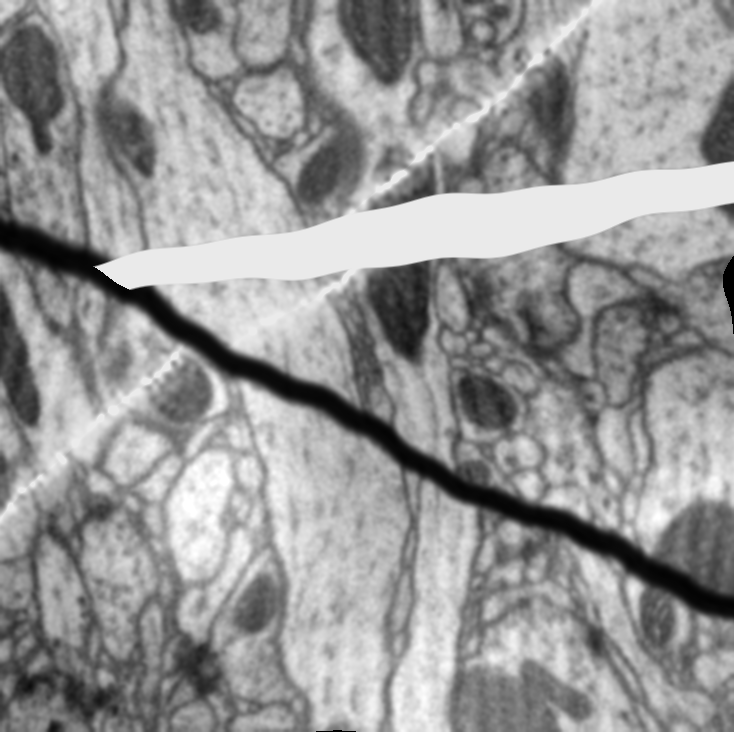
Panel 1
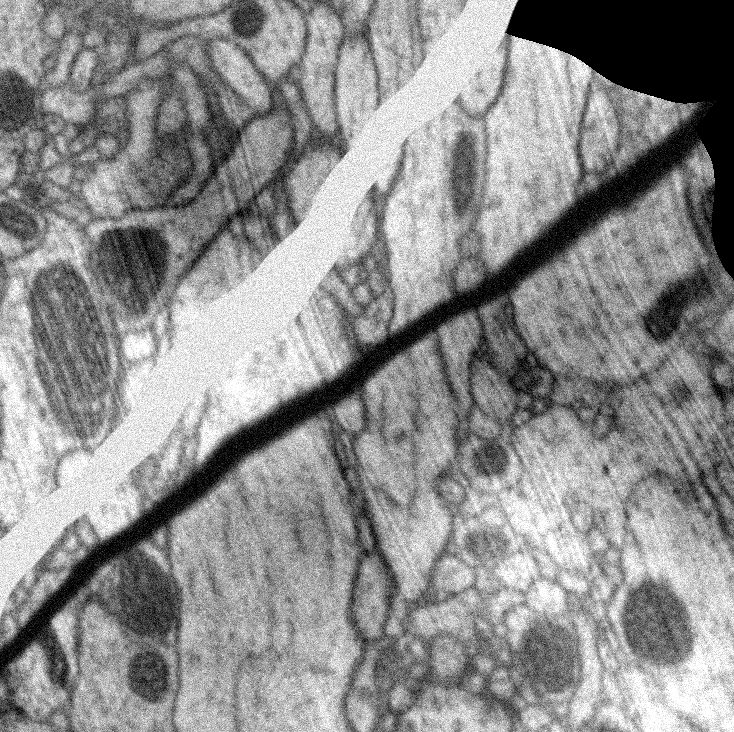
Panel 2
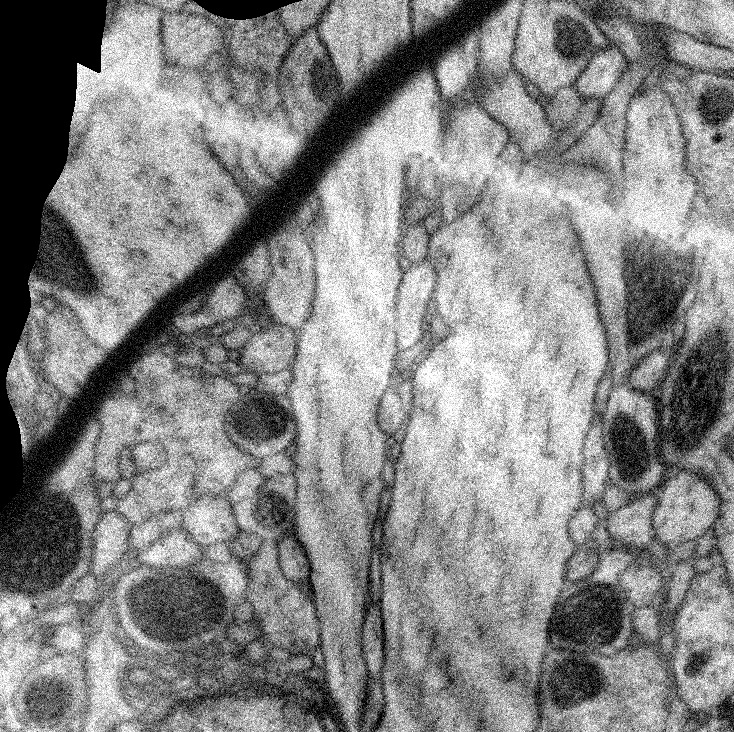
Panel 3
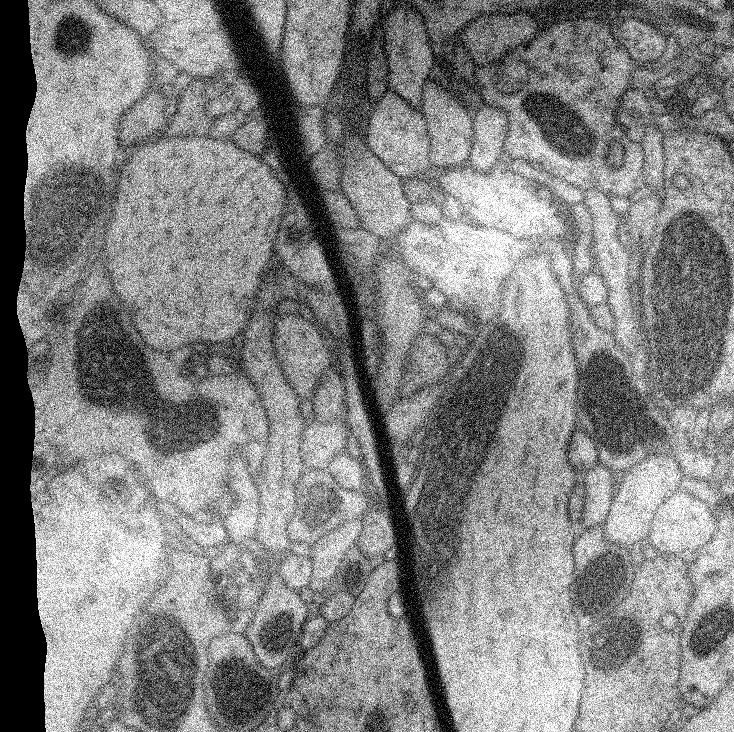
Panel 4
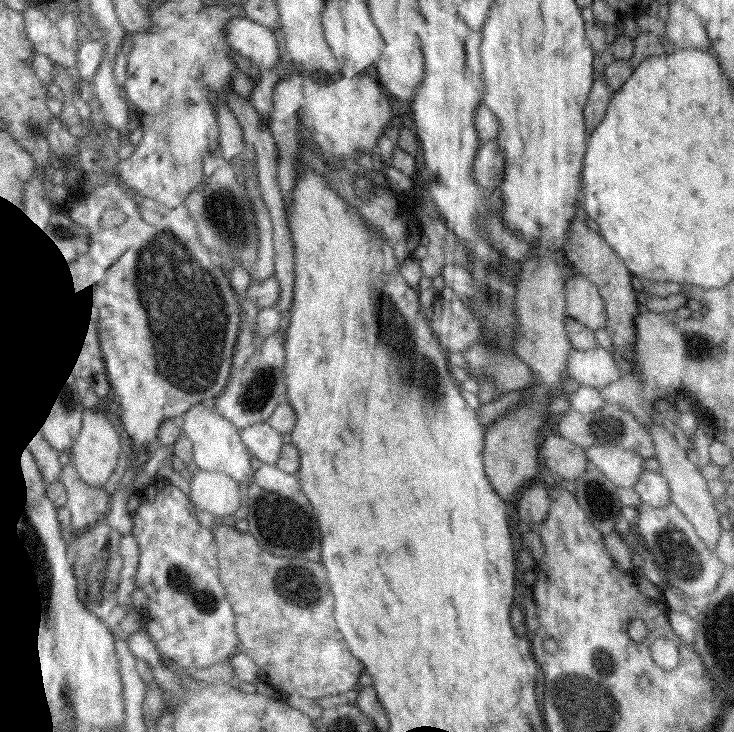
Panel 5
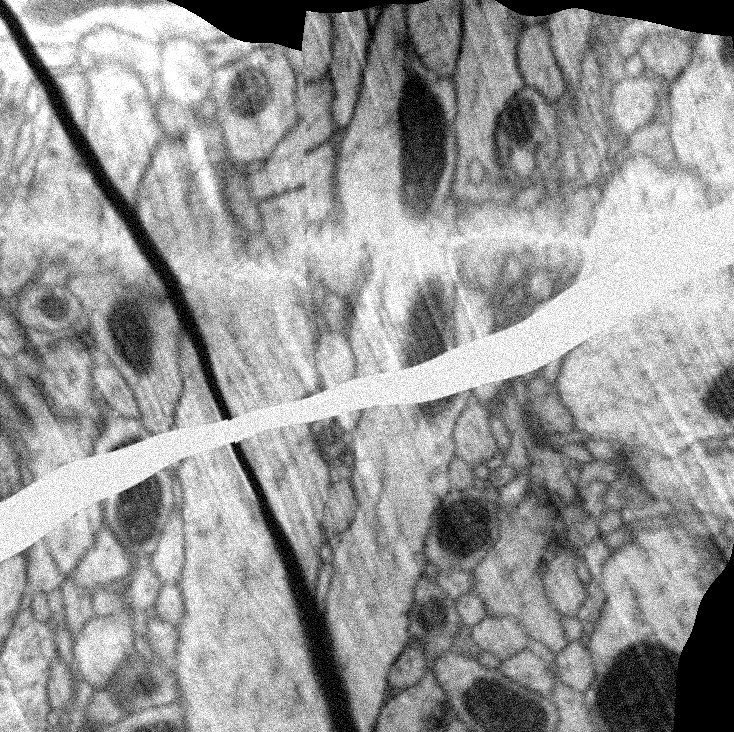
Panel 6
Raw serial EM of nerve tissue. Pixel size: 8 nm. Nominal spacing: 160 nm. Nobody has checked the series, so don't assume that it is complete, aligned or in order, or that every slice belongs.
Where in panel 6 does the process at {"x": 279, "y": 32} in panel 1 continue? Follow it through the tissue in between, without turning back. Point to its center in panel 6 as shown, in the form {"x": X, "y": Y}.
{"x": 298, "y": 161}

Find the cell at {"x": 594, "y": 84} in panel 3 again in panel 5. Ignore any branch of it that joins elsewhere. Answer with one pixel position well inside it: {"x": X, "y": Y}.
{"x": 245, "y": 35}

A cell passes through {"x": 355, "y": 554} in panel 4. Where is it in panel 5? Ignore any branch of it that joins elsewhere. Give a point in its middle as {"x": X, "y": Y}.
{"x": 597, "y": 497}

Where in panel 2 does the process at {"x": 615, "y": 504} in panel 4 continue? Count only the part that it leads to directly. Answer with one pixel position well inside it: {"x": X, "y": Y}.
{"x": 115, "y": 511}

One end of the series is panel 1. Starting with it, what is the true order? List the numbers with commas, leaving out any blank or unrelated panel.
1, 6, 3, 2, 5, 4

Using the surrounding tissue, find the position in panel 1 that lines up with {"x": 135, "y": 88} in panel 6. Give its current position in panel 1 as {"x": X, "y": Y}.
{"x": 95, "y": 14}

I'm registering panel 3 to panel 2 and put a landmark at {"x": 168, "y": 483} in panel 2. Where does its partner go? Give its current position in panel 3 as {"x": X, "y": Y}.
{"x": 615, "y": 480}

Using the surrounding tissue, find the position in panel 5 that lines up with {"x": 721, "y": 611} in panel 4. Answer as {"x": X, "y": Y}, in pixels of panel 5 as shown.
{"x": 180, "y": 584}

